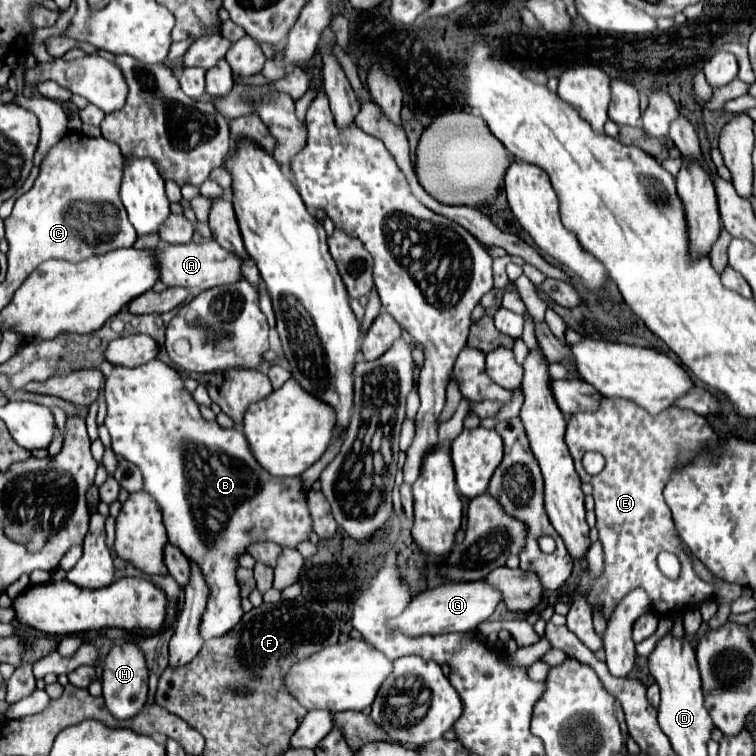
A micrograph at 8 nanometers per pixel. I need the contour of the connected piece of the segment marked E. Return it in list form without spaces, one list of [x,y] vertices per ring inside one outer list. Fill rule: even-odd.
[[[604,398],[598,412],[574,414],[570,418],[568,428],[566,428],[566,444],[568,444],[570,454],[574,458],[576,472],[580,474],[580,480],[590,482],[594,486],[596,518],[598,518],[596,528],[598,528],[600,542],[604,546],[604,556],[606,556],[602,578],[592,580],[590,576],[584,576],[582,582],[580,582],[578,592],[586,590],[590,594],[590,602],[600,600],[604,604],[604,608],[602,608],[604,618],[610,616],[610,610],[614,610],[616,602],[620,602],[634,586],[642,586],[650,594],[652,606],[658,612],[658,616],[672,616],[676,606],[682,606],[686,610],[688,606],[696,606],[696,604],[706,602],[708,598],[714,598],[714,594],[716,594],[714,586],[702,582],[696,576],[690,558],[684,554],[684,550],[680,546],[680,538],[678,538],[676,530],[672,530],[672,516],[670,516],[670,510],[668,510],[668,506],[664,502],[664,496],[662,496],[662,490],[664,490],[664,486],[666,486],[666,482],[672,474],[674,464],[686,464],[692,458],[692,454],[698,454],[708,444],[710,446],[718,444],[718,436],[710,428],[708,420],[704,416],[692,412],[692,410],[682,410],[682,408],[668,408],[662,414],[652,416],[652,414],[648,414],[646,410],[642,410],[638,404],[634,404],[630,400]],[[590,450],[596,450],[606,458],[604,470],[596,476],[590,476],[582,468],[582,460],[580,460]],[[660,550],[666,550],[666,552],[672,552],[672,554],[678,556],[678,560],[682,564],[682,572],[676,580],[668,580],[660,572],[660,568],[656,564],[656,556],[660,554]]]

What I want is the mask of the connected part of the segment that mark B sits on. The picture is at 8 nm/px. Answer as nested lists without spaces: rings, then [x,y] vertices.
[[[152,360],[138,368],[116,366],[104,382],[108,414],[104,426],[112,436],[112,450],[134,462],[144,476],[144,490],[150,492],[162,508],[168,540],[194,562],[208,588],[208,608],[202,618],[200,634],[204,640],[226,634],[242,618],[240,586],[236,582],[238,558],[246,554],[250,544],[280,542],[282,548],[292,548],[306,542],[312,532],[312,518],[306,504],[308,488],[300,476],[276,478],[266,472],[254,458],[242,430],[222,428],[214,420],[204,420],[192,394],[184,388],[180,374],[160,362]]]

